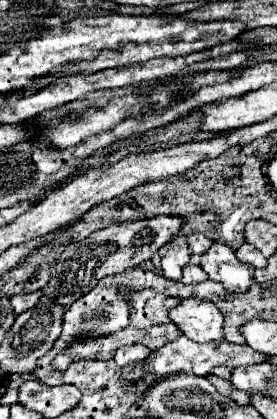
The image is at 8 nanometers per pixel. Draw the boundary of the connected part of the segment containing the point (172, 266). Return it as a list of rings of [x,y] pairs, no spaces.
[[[177,237],[169,243],[167,251],[161,257],[161,271],[171,281],[181,281],[181,269],[189,263],[189,249],[183,237]]]

